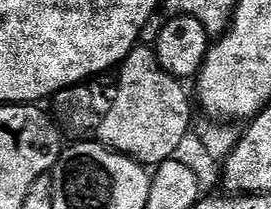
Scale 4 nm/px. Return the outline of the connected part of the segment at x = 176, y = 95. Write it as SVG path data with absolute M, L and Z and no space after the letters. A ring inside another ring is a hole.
M139 45L134 48L132 53L128 53L128 57L125 61L120 64L117 68L116 76L118 75L118 91L113 92L112 98L110 100L110 108L105 117L102 118L102 124L98 126L96 132L97 142L104 144L104 146L109 147L112 151L119 151L122 155L127 155L129 159L134 159L138 163L145 165L147 168L153 169L158 166L159 163L164 163L168 159L173 159L179 154L178 150L182 147L182 142L186 139L186 134L190 131L190 97L192 101L192 95L185 91L183 80L176 78L174 75L170 75L167 71L160 65L158 56L156 54L155 48L153 46L145 47L145 45Z

